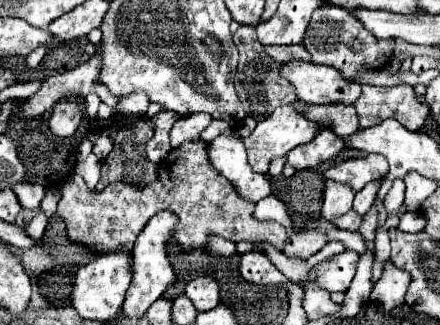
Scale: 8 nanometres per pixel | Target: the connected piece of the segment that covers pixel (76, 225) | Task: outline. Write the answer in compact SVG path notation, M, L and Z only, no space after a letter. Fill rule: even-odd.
M202 139L174 149L160 163L158 173L158 181L146 185L144 189L136 189L126 183L110 183L100 193L88 191L86 181L78 173L72 173L64 183L56 211L56 215L66 221L68 237L76 243L96 247L102 253L114 251L114 247L132 247L148 219L162 209L170 209L180 219L174 237L186 249L202 247L208 235L236 239L234 243L270 243L278 251L286 245L286 231L282 231L278 223L256 221L252 217L254 203L242 199L234 187L230 187L230 183L226 183L226 179L210 167L210 161L206 159L206 143Z

